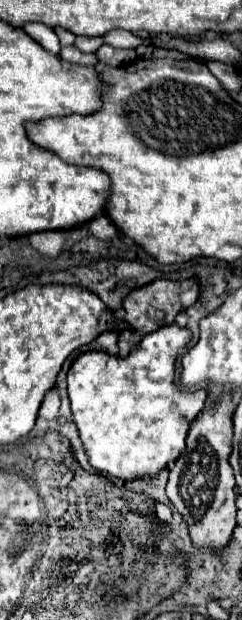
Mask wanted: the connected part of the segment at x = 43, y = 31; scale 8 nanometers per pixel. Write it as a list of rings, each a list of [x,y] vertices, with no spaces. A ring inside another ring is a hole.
[[[27,23],[23,29],[25,29],[25,33],[29,33],[43,49],[47,49],[47,51],[53,53],[53,55],[59,53],[59,49],[61,49],[59,37],[55,35],[55,31],[53,31],[51,27],[47,27],[47,25],[43,25],[43,23]]]

